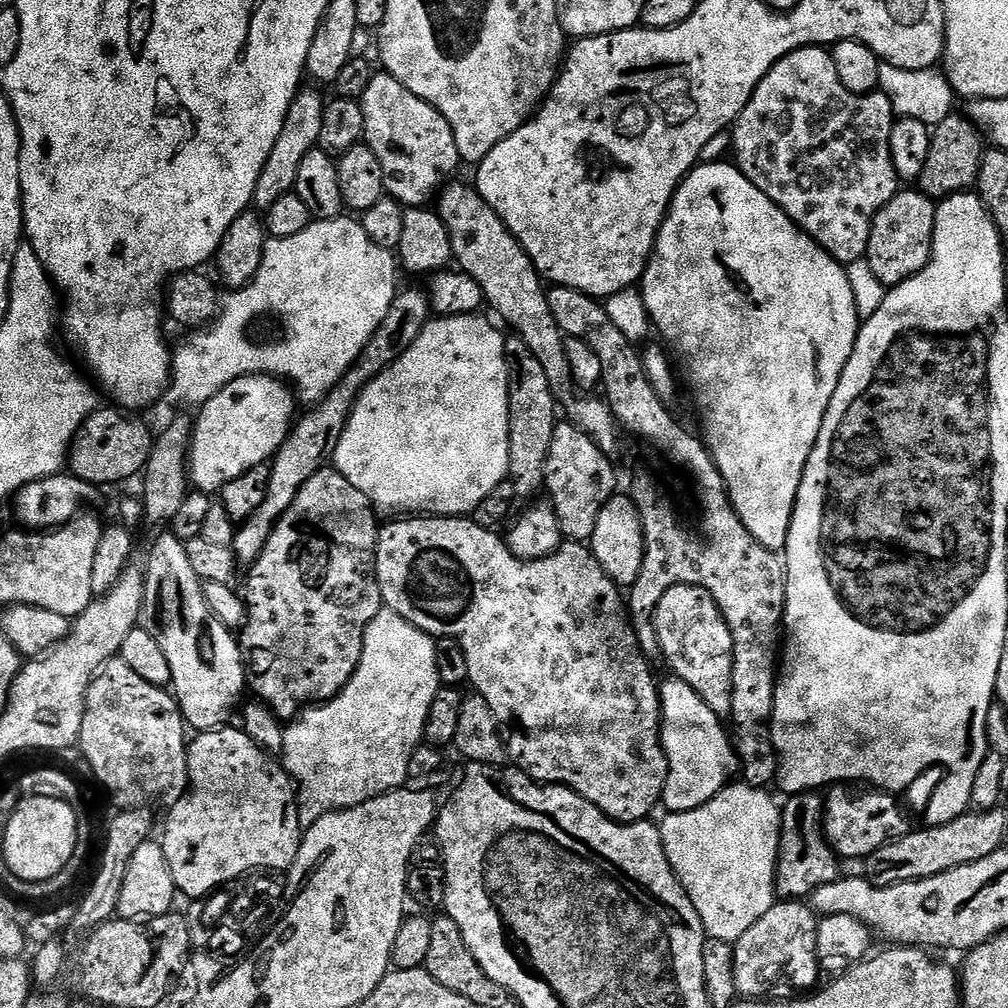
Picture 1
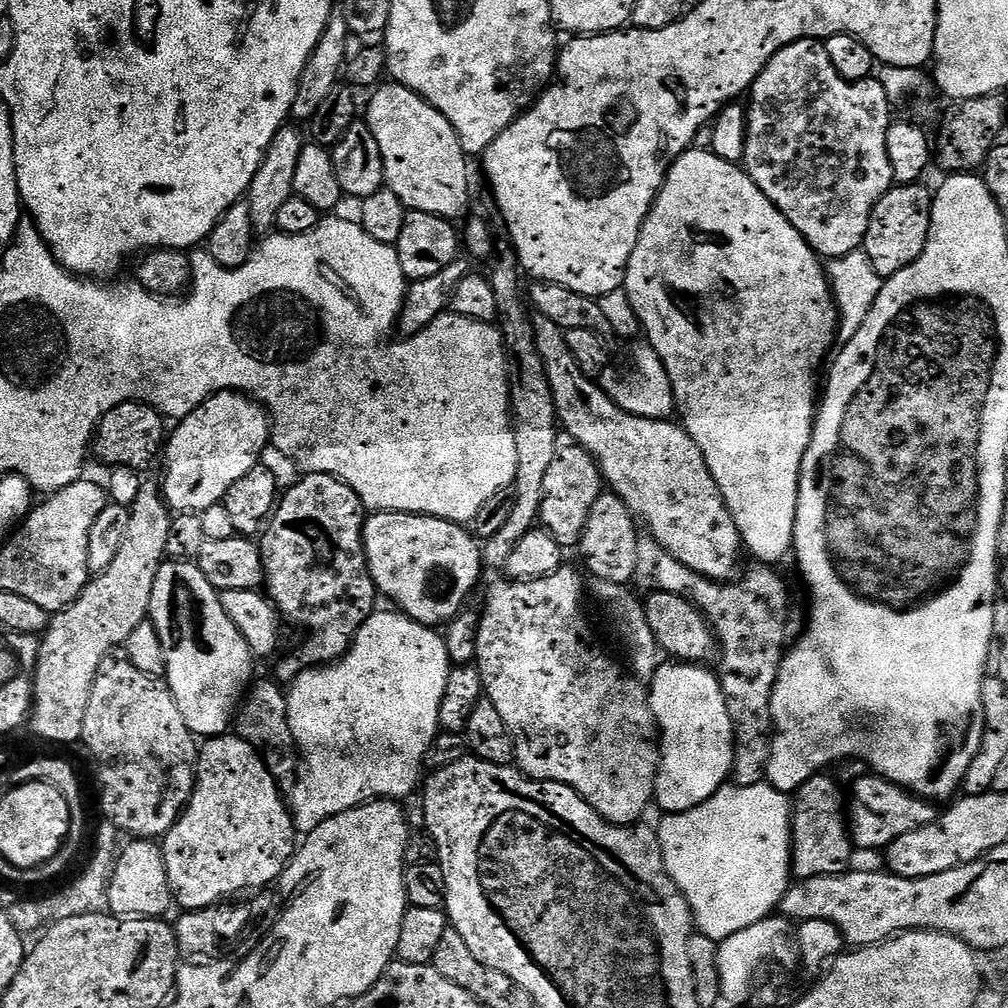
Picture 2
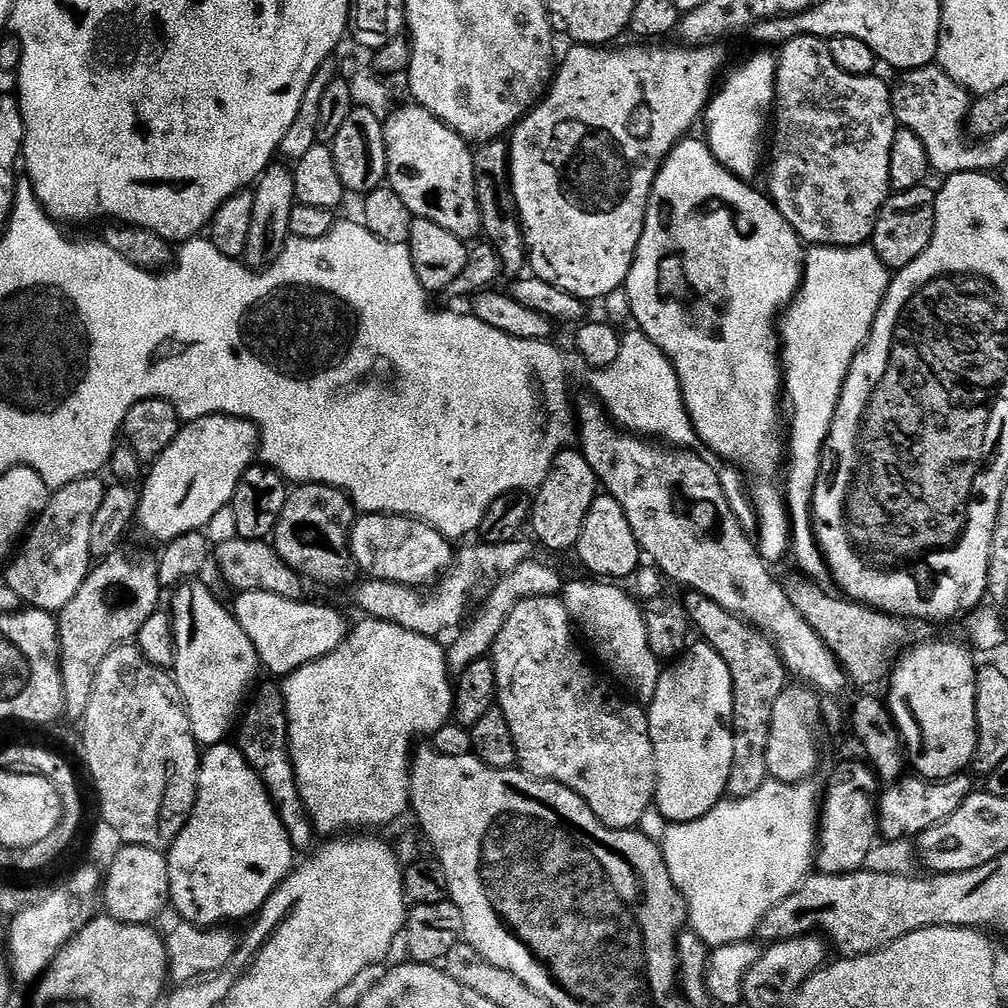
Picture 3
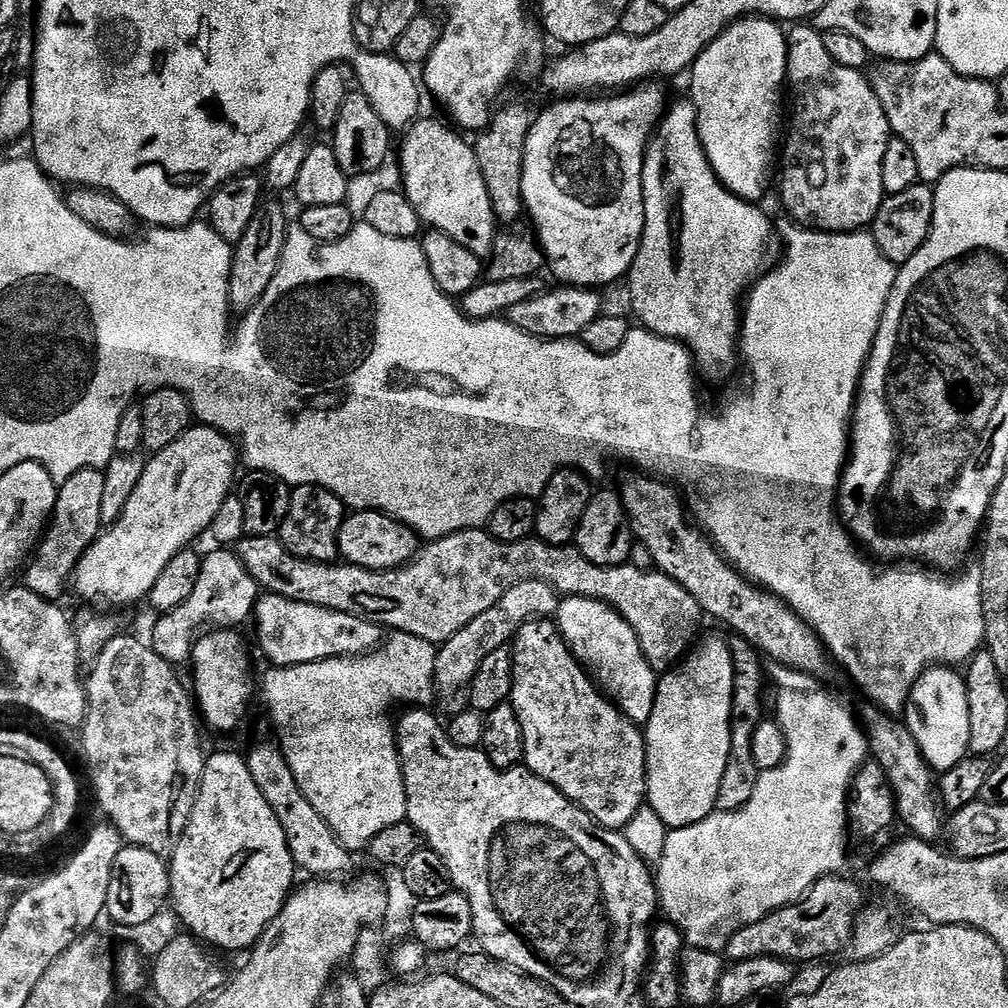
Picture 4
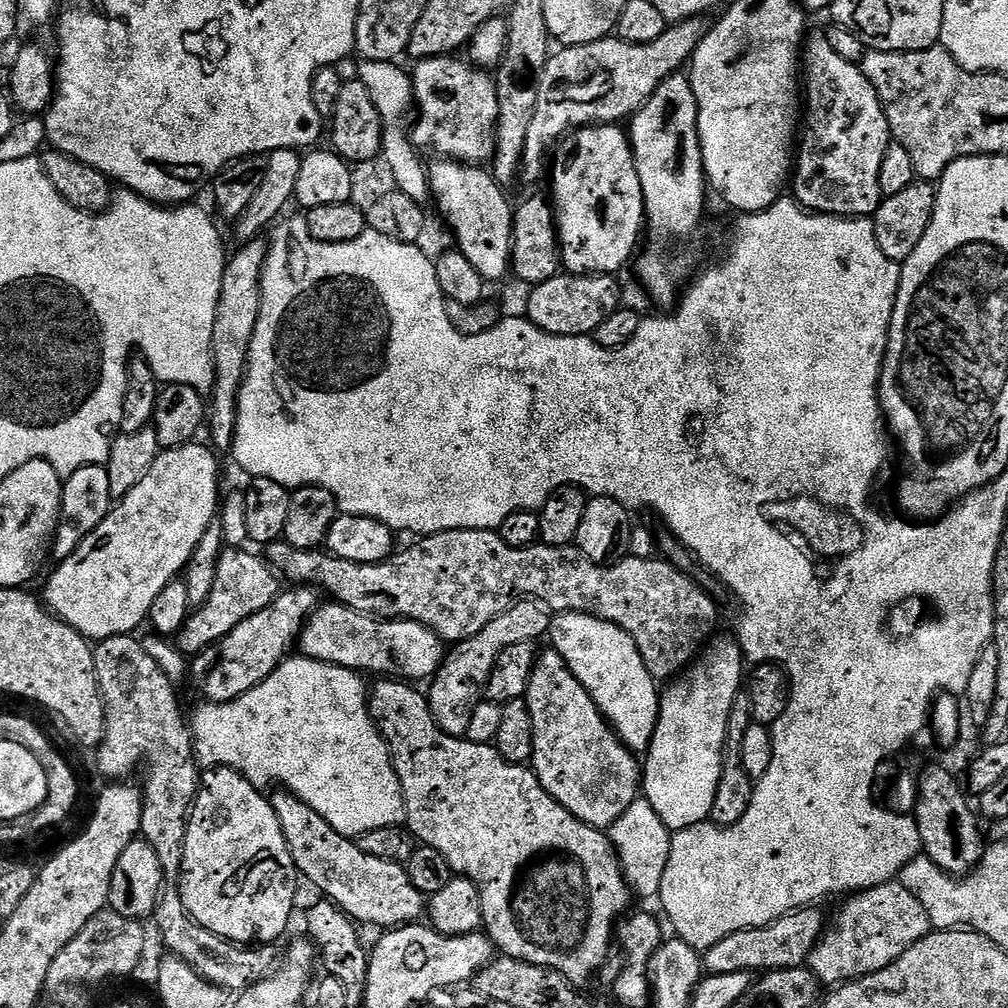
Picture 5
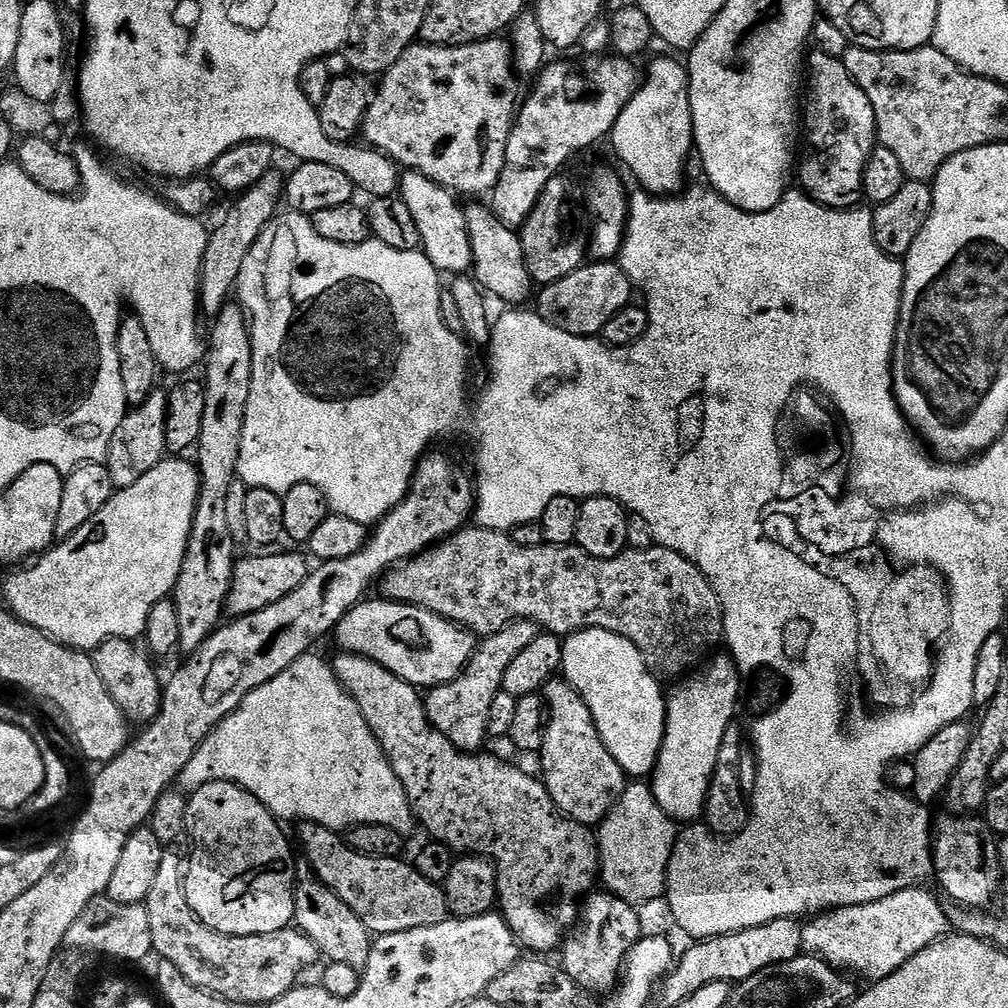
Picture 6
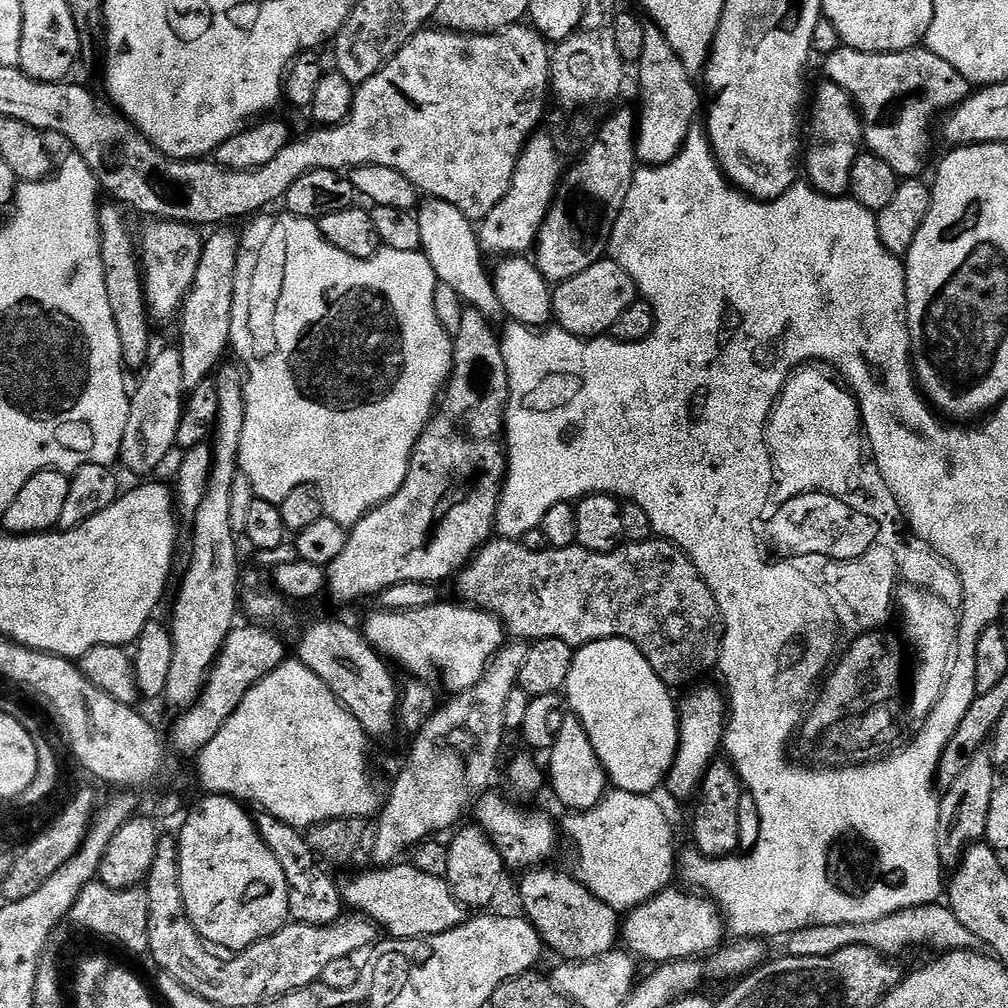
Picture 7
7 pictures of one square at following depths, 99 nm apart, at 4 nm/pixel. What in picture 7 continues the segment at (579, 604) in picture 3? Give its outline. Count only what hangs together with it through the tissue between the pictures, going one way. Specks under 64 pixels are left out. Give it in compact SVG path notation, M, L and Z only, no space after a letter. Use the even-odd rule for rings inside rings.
M618 639L595 640L573 651L570 678L566 678L563 695L571 715L580 720L586 734L590 734L590 742L613 789L647 796L655 793L655 788L667 781L680 745L678 704L675 699L672 701L671 694L669 685L664 684L658 674L654 674L642 650L630 642Z

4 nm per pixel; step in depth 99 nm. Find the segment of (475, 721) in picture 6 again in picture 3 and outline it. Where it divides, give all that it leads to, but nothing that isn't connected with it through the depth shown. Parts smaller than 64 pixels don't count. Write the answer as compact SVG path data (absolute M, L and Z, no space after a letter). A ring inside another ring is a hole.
M539 559L523 560L514 570L510 570L506 575L499 577L495 581L492 593L484 600L484 605L480 609L477 607L476 620L469 619L467 623L459 629L456 641L447 645L448 670L449 673L458 674L470 666L470 662L478 662L485 659L491 653L494 642L506 622L506 618L518 606L518 602L529 600L530 598L542 598L543 596L560 596L562 592L562 579L548 564L539 564Z

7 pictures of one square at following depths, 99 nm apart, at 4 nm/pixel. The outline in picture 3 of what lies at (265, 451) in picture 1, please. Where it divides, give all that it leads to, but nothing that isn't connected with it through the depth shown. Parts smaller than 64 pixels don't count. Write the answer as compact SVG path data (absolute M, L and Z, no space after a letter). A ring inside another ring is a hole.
M203 416L189 420L181 427L180 433L166 446L166 450L156 460L151 461L152 468L143 477L144 489L138 492L135 523L152 540L167 542L182 534L201 531L218 514L218 510L229 507L234 498L234 490L248 468L253 467L260 447L260 432L256 425L239 416Z

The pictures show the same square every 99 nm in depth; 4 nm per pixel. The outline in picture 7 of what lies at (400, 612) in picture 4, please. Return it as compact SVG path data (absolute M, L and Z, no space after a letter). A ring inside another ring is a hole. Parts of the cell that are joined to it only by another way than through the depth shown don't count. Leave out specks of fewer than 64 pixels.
M493 538L482 545L480 551L472 557L471 562L464 568L463 572L455 577L455 584L457 590L460 591L459 599L463 603L471 604L474 608L482 608L485 612L492 612L494 615L499 616L505 633L517 641L531 642L542 638L558 638L575 650L583 644L589 644L595 640L625 640L634 646L638 646L638 650L642 650L646 662L650 662L654 674L658 674L658 678L662 678L662 682L673 689L680 688L683 684L688 684L687 686L695 685L699 681L696 680L699 676L706 675L711 668L713 671L720 663L720 644L724 640L724 620L720 616L718 602L714 598L710 586L706 586L702 574L698 574L698 570L689 560L686 553L681 548L676 547L670 540L653 538L637 544L625 542L620 547L615 548L613 552L591 552L579 546L570 548L549 547L546 550L535 552L534 550L526 550L526 546L520 540Z

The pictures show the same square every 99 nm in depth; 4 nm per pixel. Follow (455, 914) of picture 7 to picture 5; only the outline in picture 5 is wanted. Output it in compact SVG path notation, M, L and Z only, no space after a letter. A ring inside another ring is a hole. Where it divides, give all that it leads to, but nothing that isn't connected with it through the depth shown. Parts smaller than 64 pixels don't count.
M276 790L270 799L274 814L278 814L278 826L282 826L282 838L286 838L286 846L290 846L290 858L298 861L299 875L303 879L305 876L320 894L340 907L353 921L361 925L377 924L380 930L391 930L419 921L425 915L426 897L416 889L414 882L410 882L405 865L382 862L382 858L366 854L355 839L338 834L318 810L310 810L310 806L293 792ZM300 816L306 817L301 824ZM316 824L320 827L317 832Z

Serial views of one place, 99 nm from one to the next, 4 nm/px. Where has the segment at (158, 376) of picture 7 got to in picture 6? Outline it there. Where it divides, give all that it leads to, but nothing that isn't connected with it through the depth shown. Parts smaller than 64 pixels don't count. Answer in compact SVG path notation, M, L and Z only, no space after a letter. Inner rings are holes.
M157 390L146 398L146 402L135 405L122 418L118 430L114 430L114 438L110 438L108 459L106 461L110 470L113 489L119 490L126 486L134 486L146 475L154 470L160 460L166 456L166 406L168 405L168 392Z

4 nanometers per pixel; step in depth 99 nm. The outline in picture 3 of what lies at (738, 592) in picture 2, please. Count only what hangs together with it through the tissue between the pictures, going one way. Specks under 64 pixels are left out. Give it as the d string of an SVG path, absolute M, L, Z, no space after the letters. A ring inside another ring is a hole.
M688 590L683 595L682 603L684 609L688 611L691 627L695 631L697 628L704 635L701 636L703 643L718 650L724 663L727 679L730 681L730 727L734 738L734 762L730 766L730 778L726 792L733 800L750 798L750 794L757 792L770 779L768 775L768 743L770 742L770 730L774 718L774 702L778 702L784 689L789 687L790 673L780 661L776 647L759 630L747 624L740 615L723 609L722 606L718 606L718 602L704 597L698 592Z

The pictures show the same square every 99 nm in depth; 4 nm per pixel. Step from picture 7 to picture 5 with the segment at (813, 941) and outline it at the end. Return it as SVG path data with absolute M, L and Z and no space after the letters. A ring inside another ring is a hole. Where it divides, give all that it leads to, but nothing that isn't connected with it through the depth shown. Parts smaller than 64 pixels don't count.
M898 880L865 888L847 900L808 955L807 965L823 985L838 986L885 969L932 930L926 908Z

